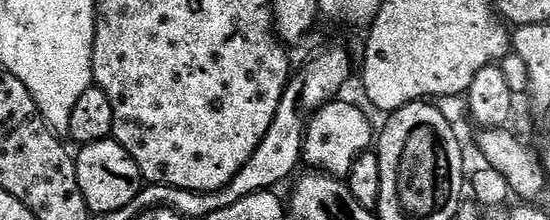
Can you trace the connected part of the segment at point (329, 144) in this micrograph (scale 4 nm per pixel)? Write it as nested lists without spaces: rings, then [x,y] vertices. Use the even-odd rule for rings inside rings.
[[[328,102],[306,124],[306,140],[302,146],[302,158],[307,168],[335,177],[349,176],[356,157],[371,150],[376,139],[376,127],[354,103]]]

